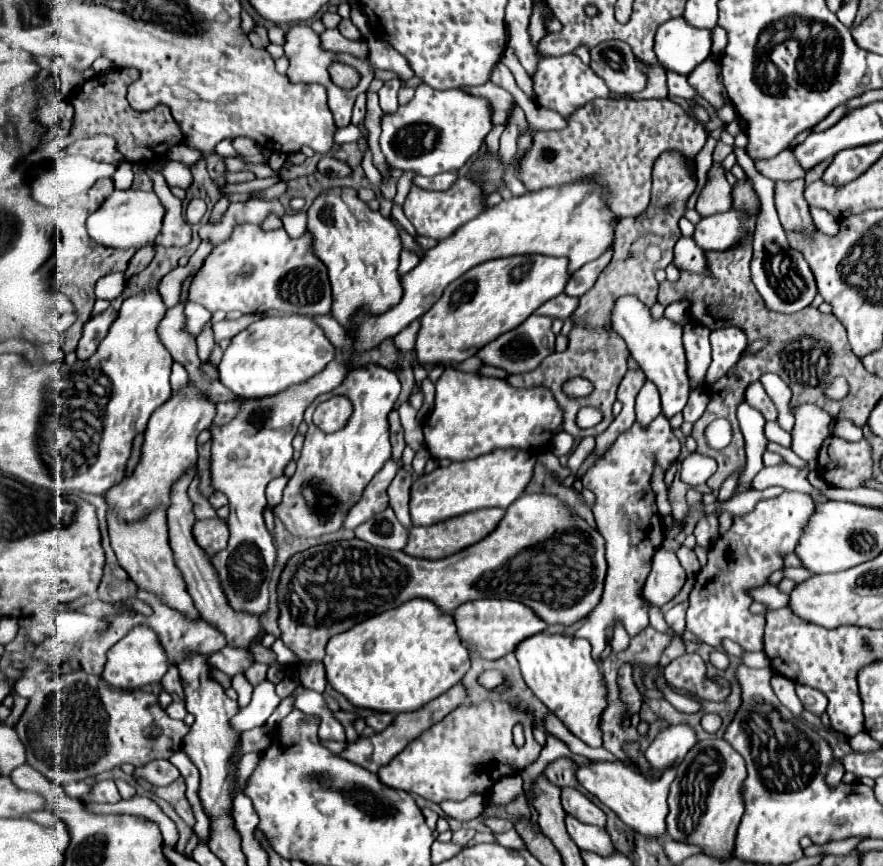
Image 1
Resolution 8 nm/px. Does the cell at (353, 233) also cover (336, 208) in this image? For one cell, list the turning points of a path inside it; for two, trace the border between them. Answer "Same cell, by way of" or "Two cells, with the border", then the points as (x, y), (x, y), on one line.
Same cell, by way of (351, 221)

